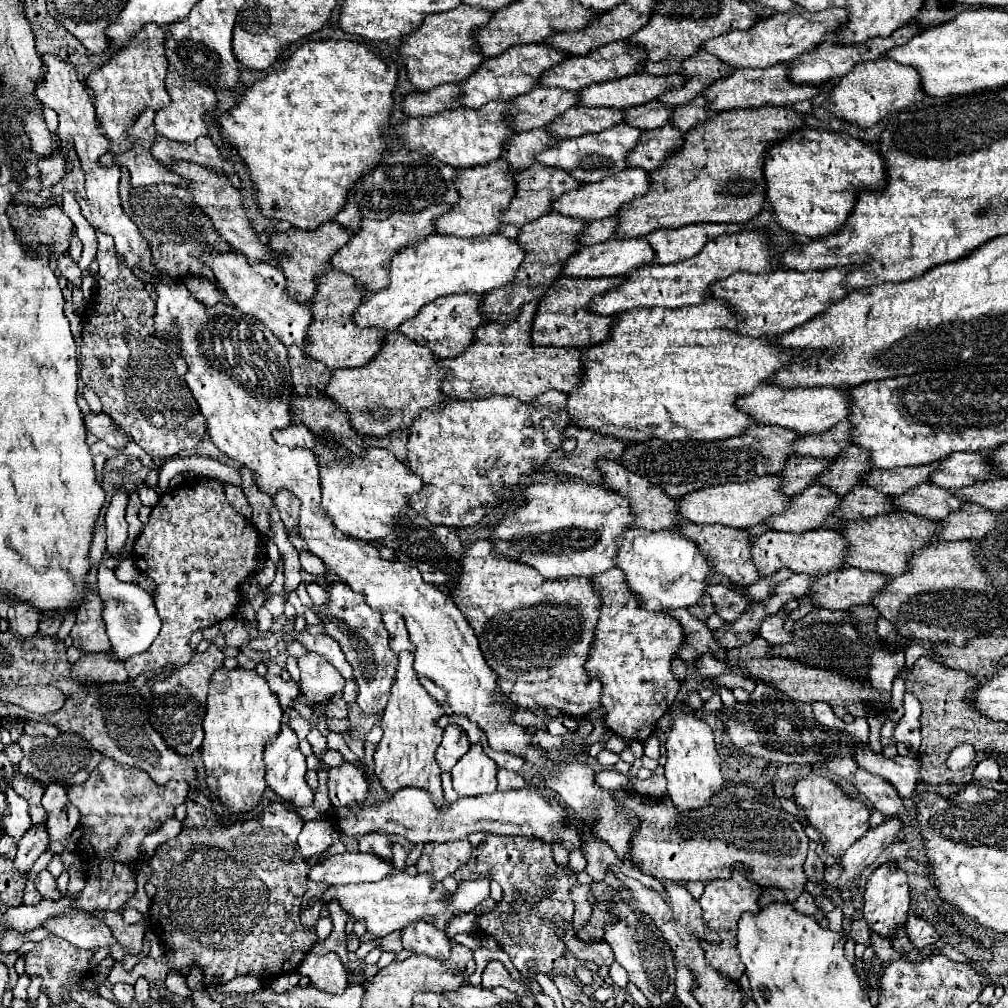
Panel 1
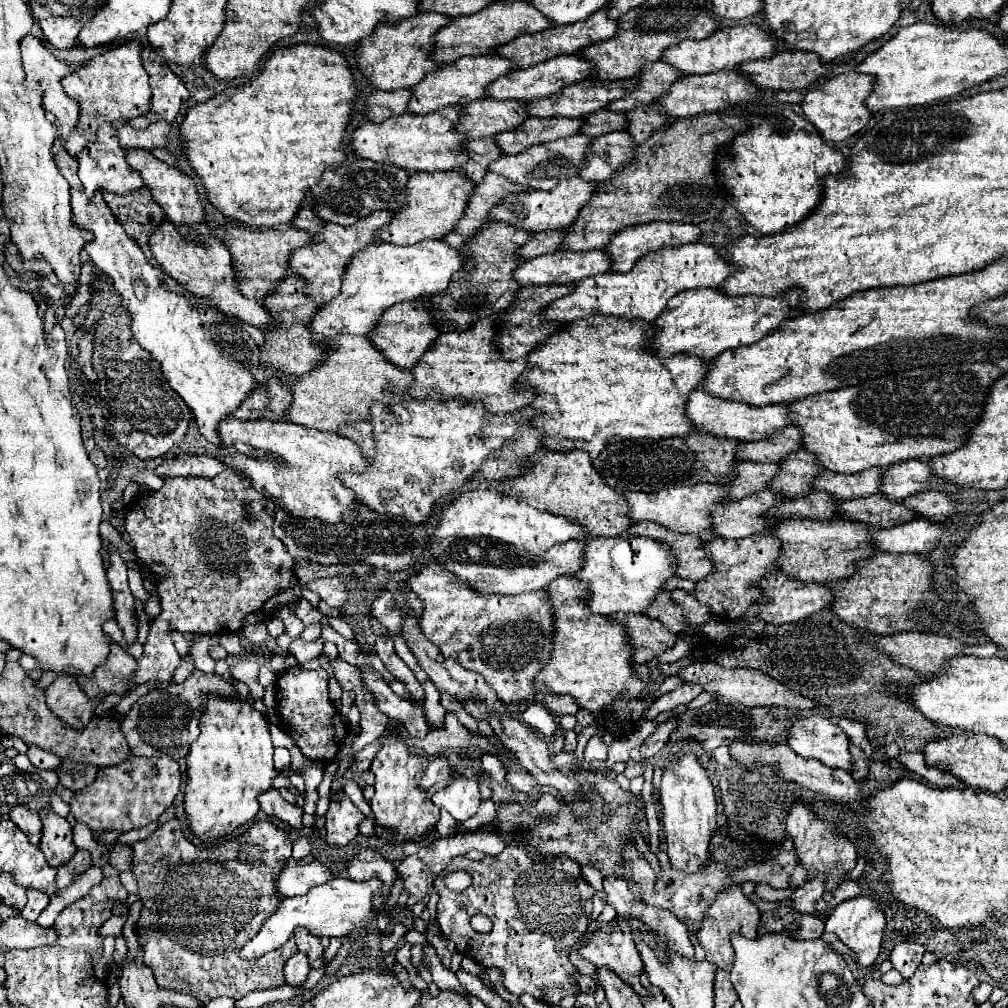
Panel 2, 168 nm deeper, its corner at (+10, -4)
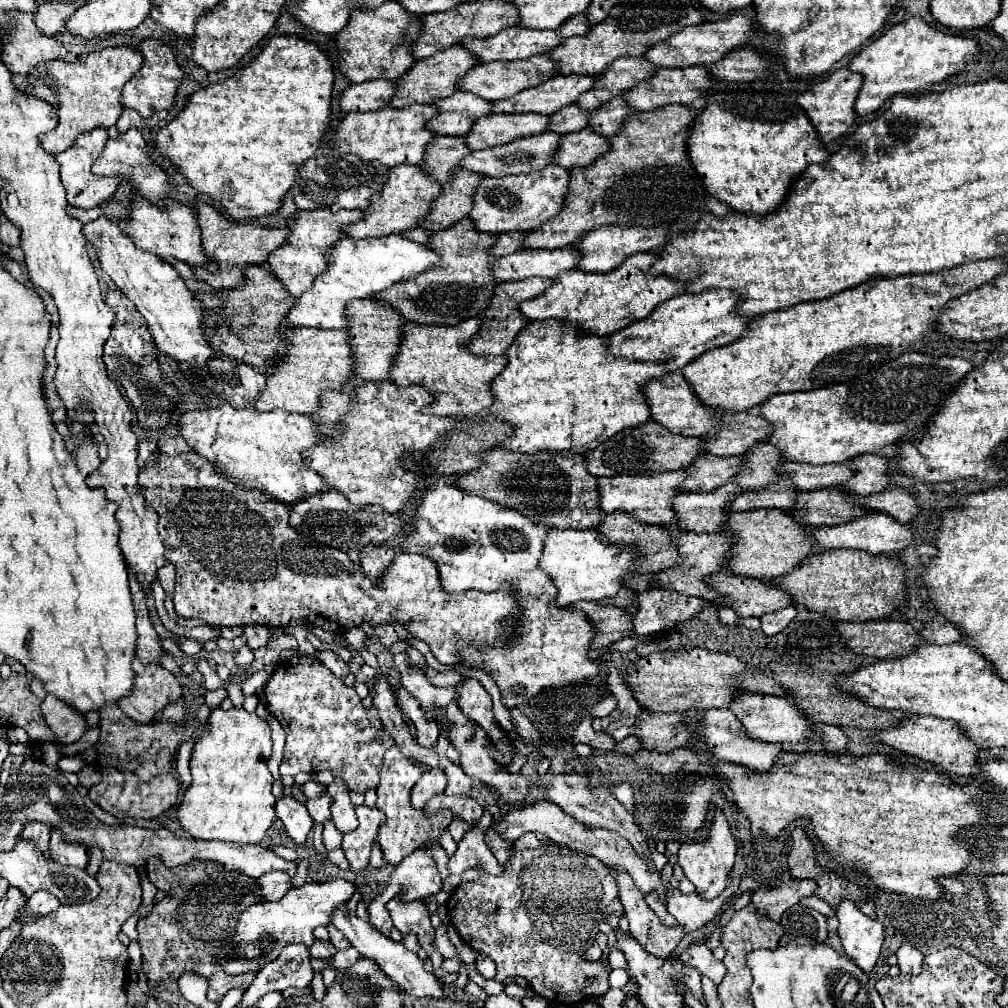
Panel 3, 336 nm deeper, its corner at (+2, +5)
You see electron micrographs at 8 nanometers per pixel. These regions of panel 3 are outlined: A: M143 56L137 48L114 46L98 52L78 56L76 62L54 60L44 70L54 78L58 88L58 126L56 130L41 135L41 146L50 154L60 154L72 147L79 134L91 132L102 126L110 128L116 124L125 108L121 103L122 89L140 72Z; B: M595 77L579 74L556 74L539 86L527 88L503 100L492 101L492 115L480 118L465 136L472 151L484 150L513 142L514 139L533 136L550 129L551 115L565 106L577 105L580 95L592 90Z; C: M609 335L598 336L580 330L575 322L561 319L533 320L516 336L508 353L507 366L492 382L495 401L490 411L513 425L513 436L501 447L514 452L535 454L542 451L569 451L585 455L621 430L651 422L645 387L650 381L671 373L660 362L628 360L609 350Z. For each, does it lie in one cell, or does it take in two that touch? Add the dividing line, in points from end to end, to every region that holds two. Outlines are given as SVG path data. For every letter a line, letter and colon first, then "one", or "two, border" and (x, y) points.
A: one
B: two, border (493, 113), (533, 111), (550, 115)
C: one

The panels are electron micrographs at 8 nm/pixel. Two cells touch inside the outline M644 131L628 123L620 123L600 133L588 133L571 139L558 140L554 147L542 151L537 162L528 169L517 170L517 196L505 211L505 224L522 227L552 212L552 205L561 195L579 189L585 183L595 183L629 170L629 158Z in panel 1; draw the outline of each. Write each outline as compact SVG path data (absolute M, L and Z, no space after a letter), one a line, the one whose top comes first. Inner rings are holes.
M620 123L612 129L605 129L600 133L588 133L571 139L558 140L554 147L542 151L536 157L537 162L548 167L559 167L569 171L574 179L581 183L595 183L606 178L614 178L614 175L629 170L629 158L638 145L644 131L628 123Z
M539 162L534 163L531 167L524 170L516 171L517 178L517 196L510 203L509 210L505 211L505 224L515 225L515 227L522 227L530 221L541 219L544 215L552 212L552 205L561 195L568 193L573 189L579 189L583 183L574 179L569 171L559 169L559 167L548 167Z

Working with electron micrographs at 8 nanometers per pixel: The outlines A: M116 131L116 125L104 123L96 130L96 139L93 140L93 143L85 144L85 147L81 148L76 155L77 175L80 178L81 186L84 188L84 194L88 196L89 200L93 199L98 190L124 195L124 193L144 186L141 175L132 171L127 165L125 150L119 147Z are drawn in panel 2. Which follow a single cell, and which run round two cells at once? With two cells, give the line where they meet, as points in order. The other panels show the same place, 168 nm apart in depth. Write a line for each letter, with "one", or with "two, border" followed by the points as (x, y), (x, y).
A: one

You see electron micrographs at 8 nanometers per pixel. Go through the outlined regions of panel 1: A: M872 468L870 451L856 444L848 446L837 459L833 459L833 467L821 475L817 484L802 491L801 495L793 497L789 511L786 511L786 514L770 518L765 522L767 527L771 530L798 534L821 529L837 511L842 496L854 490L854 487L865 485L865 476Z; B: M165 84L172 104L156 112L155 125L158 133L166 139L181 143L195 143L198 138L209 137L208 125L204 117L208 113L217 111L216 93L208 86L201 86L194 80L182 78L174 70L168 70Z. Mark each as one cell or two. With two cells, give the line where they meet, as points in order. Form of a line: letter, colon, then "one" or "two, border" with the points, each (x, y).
A: two, border (817, 484), (829, 486), (841, 496)
B: one

